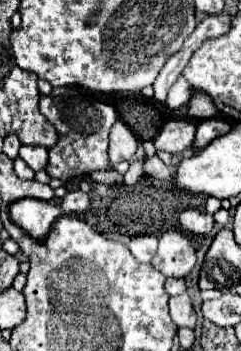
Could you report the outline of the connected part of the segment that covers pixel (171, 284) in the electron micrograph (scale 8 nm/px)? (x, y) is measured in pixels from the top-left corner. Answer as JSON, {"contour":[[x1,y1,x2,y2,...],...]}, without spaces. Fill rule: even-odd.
{"contour":[[166,279,164,283,164,289,168,295,182,295,186,291,186,285,184,285,184,279]]}

